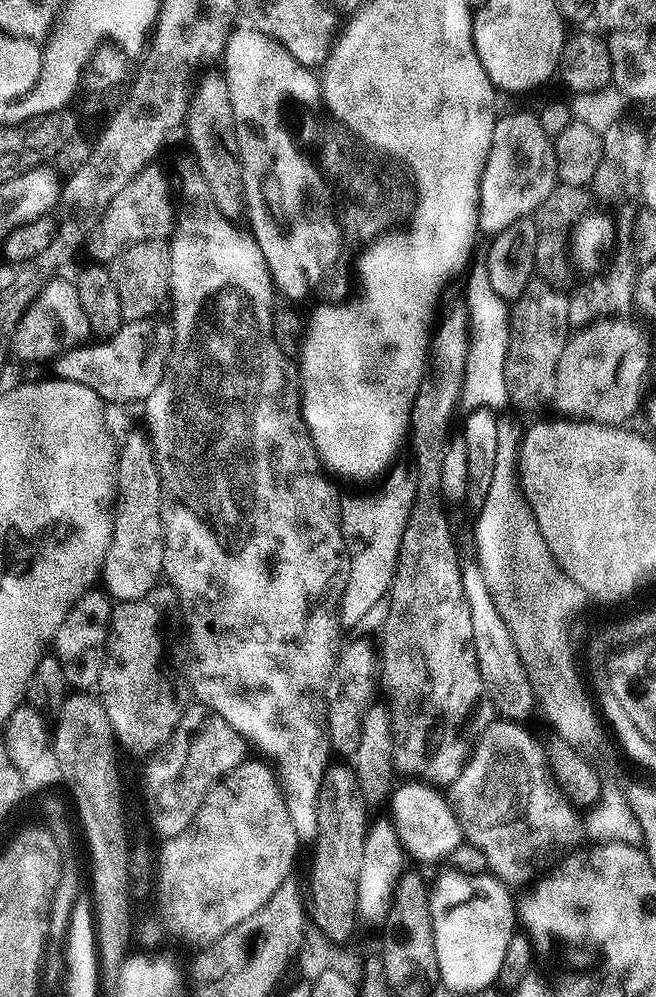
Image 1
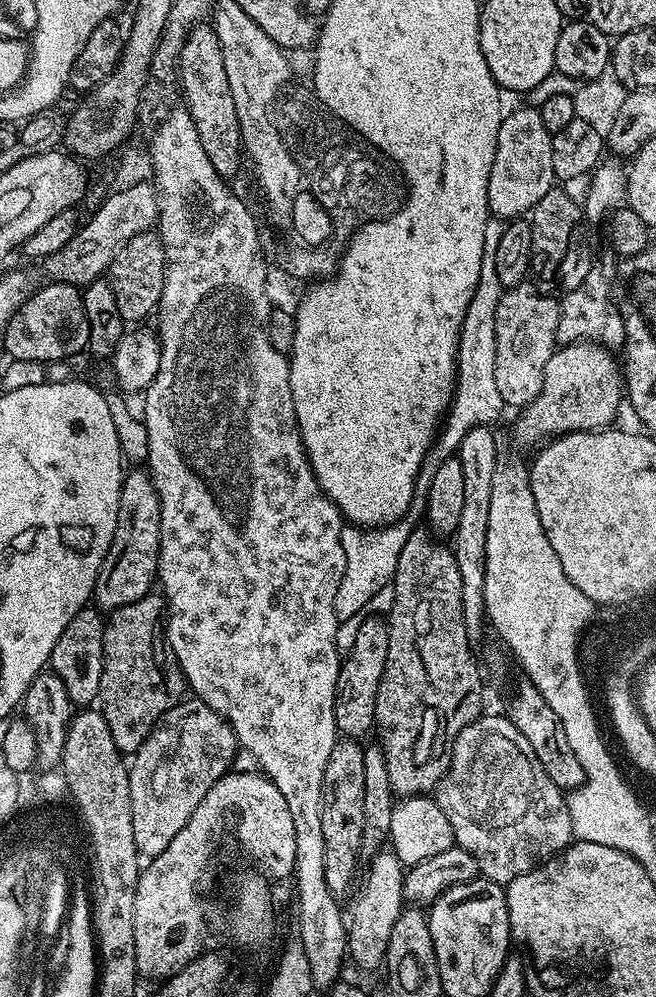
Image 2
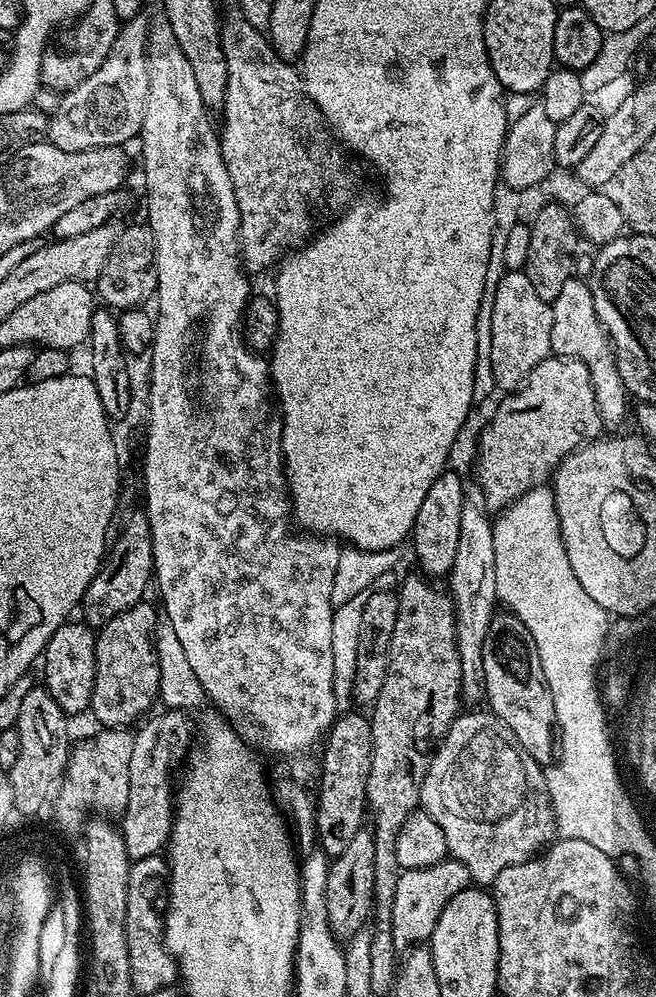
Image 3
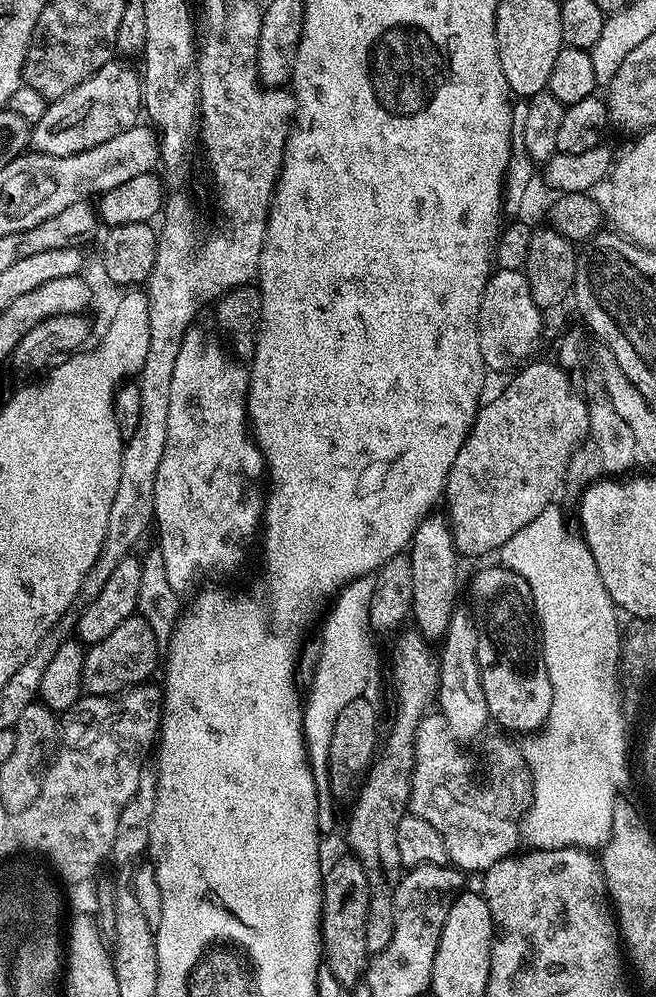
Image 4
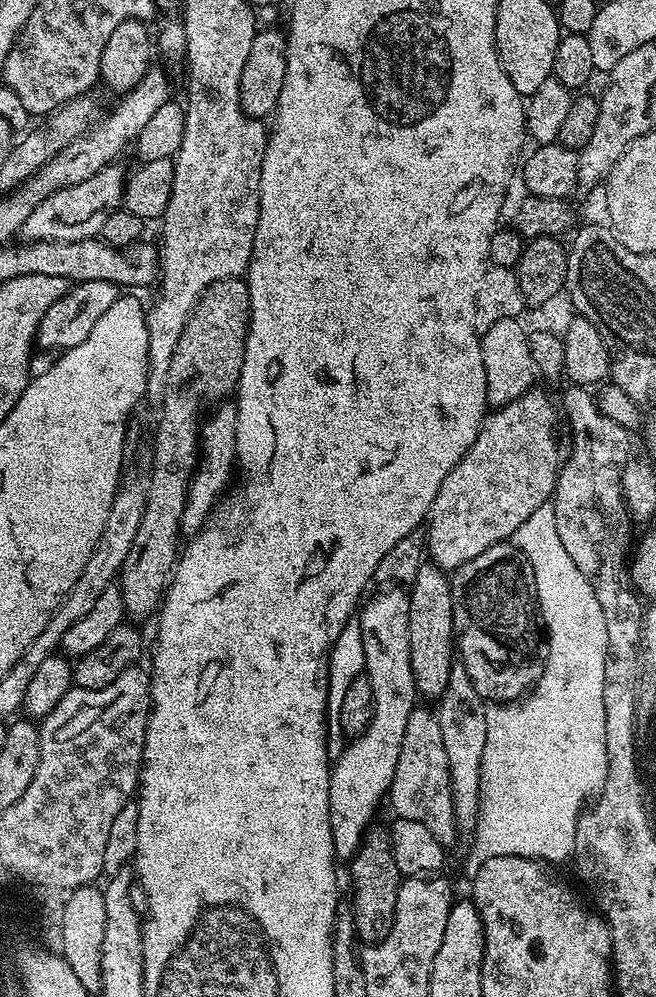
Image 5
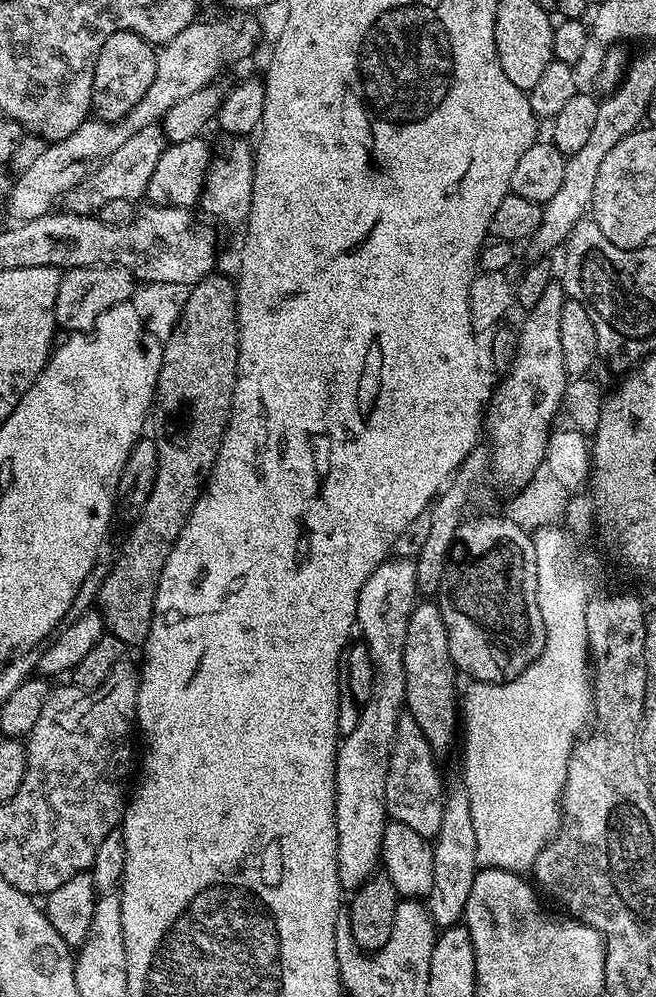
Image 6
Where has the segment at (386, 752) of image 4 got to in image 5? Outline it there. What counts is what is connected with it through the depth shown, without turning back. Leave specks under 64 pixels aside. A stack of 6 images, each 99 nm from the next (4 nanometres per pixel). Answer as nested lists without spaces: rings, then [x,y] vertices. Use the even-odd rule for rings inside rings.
[[[373,826],[362,838],[360,848],[350,861],[352,867],[352,905],[356,935],[365,945],[378,944],[393,935],[398,924],[398,905],[402,900],[402,874],[394,862],[392,838],[387,827]]]

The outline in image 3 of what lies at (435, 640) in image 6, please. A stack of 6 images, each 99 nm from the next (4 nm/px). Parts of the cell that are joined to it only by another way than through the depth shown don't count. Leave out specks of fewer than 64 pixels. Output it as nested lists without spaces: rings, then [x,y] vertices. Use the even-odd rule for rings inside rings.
[[[446,470],[434,480],[434,486],[426,490],[426,499],[418,509],[418,518],[410,537],[410,545],[416,551],[416,560],[420,563],[419,571],[429,578],[444,578],[454,566],[458,551],[458,534],[462,527],[462,506],[464,505],[465,481],[453,470]]]

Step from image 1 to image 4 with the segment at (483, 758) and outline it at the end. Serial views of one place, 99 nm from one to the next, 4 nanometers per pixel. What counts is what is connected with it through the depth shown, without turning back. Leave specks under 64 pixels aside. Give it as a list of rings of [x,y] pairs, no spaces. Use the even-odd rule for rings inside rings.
[[[438,710],[429,711],[418,722],[418,730],[414,734],[414,770],[412,771],[412,781],[410,782],[410,798],[408,799],[408,812],[411,815],[422,818],[426,822],[430,822],[430,826],[434,826],[434,830],[438,830],[438,834],[442,834],[442,842],[446,842],[446,854],[449,861],[455,867],[459,868],[465,874],[477,872],[483,874],[488,871],[490,866],[494,866],[494,862],[498,862],[502,858],[513,855],[521,847],[522,837],[520,834],[520,822],[524,818],[525,812],[528,811],[528,805],[532,802],[532,775],[528,769],[528,763],[524,761],[521,749],[516,748],[512,744],[508,744],[505,748],[492,748],[484,756],[484,769],[481,770],[480,776],[476,773],[476,764],[472,761],[472,756],[468,752],[463,752],[461,741],[457,740],[456,735],[446,726],[446,718]]]

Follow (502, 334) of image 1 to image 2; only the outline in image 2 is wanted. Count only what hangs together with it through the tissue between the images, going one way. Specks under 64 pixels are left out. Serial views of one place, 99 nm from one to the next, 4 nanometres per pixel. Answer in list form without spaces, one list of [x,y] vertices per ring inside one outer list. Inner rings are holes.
[[[490,218],[486,224],[482,248],[482,270],[479,271],[478,285],[471,296],[470,306],[463,318],[463,326],[459,336],[457,352],[456,388],[452,395],[452,404],[442,422],[438,437],[424,462],[420,464],[418,478],[415,479],[415,494],[413,499],[422,502],[427,499],[430,482],[434,482],[435,468],[443,462],[453,459],[460,449],[461,442],[470,430],[494,424],[504,403],[495,381],[495,359],[497,357],[497,322],[498,302],[504,289],[498,281],[495,259],[499,243],[505,233],[506,222],[500,218]]]

